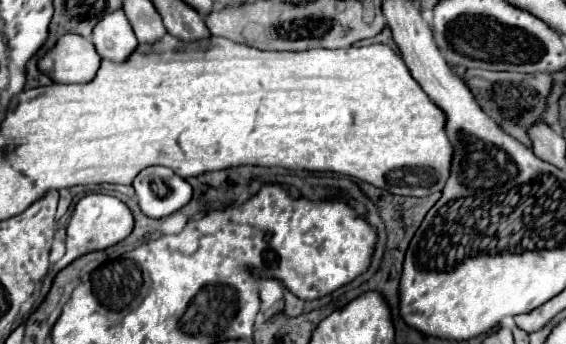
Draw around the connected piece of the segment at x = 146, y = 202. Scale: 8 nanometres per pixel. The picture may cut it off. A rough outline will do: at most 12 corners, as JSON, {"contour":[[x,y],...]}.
{"contour":[[169,168],[133,182],[139,208],[163,218],[191,200],[191,184]]}

